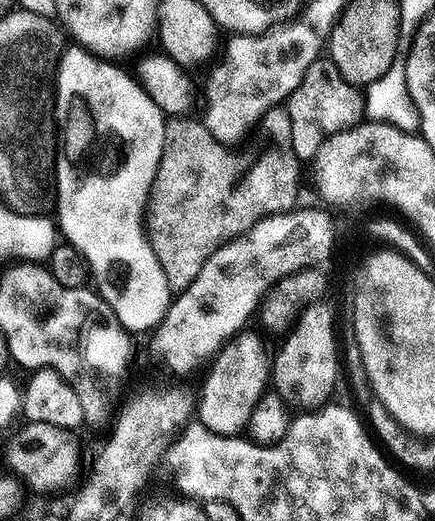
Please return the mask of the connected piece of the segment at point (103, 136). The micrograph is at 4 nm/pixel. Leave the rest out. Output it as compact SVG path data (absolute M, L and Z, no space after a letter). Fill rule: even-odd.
M99 58L84 59L88 60L78 61L76 69L74 69L73 72L67 72L67 70L61 71L56 78L56 87L54 89L54 115L59 135L62 137L62 154L56 157L56 174L54 177L56 203L54 205L54 219L58 225L59 235L63 237L67 243L73 244L82 254L82 258L88 263L88 271L91 279L94 281L95 291L100 293L101 298L110 306L110 310L114 310L118 322L122 322L122 326L130 334L137 334L136 332L151 333L156 325L167 316L168 307L174 303L174 289L166 282L166 274L162 270L162 262L158 262L158 258L152 249L152 243L148 241L148 233L146 231L148 195L152 192L152 183L158 174L158 166L162 158L166 117L161 108L154 106L150 94L146 94L146 90L131 71L123 72L123 70L120 69L121 65L116 62L109 62ZM67 159L72 163L72 168L76 171L76 176L68 176Z

